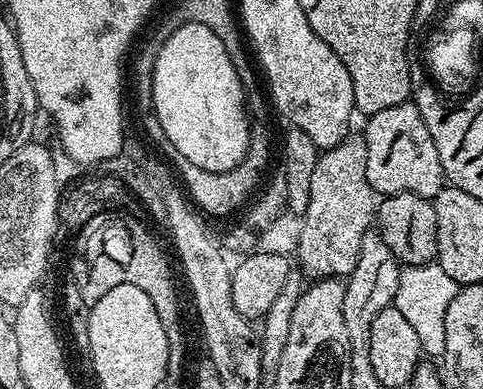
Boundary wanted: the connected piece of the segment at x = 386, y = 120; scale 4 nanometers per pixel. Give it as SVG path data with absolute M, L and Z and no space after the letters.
M404 103L397 107L385 107L385 111L377 111L366 118L367 126L361 130L361 136L367 154L365 155L365 175L375 188L376 194L416 193L428 199L434 199L445 186L441 155L437 155L437 146L433 143L433 135L429 135L429 127L425 127L425 119L421 119L421 111L417 111L414 103Z

